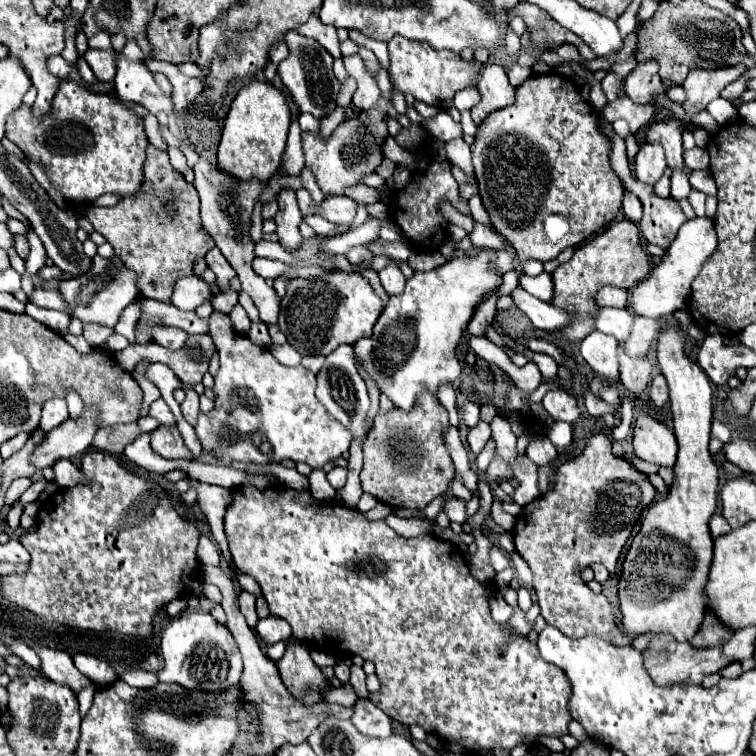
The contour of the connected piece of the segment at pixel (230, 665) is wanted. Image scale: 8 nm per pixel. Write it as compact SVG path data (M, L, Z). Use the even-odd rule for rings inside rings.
M188 610L174 618L162 634L164 670L158 672L160 682L178 682L188 690L226 690L240 682L242 656L236 648L232 632L220 624L212 614L202 610Z

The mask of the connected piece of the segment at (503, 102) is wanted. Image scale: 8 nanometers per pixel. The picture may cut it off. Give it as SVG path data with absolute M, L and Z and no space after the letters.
M486 64L480 70L478 92L482 96L480 104L476 104L470 112L476 124L480 124L490 112L506 108L514 102L514 88L508 82L508 74L498 64Z

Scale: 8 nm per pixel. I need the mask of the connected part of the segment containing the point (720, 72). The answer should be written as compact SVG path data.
M736 64L736 66L724 66L724 68L716 68L716 70L692 70L686 78L684 92L686 92L686 100L682 102L682 108L686 114L696 114L700 110L704 110L708 106L708 102L712 102L714 98L718 98L720 90L724 86L728 86L730 82L734 82L742 72L746 70L744 64Z

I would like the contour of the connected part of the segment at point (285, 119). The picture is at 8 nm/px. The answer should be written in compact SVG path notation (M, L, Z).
M256 78L246 84L238 90L236 98L230 104L222 140L218 146L218 166L232 176L238 176L240 180L270 180L282 162L290 118L292 114L286 96L274 84L264 78Z

